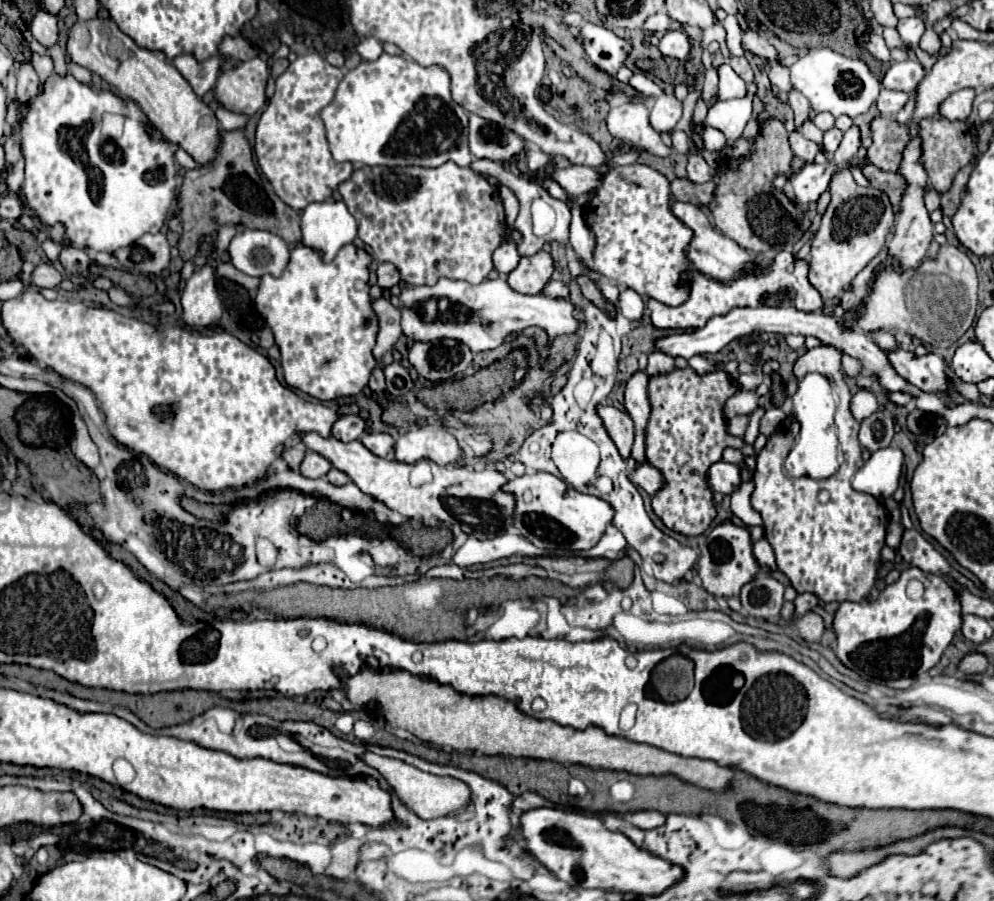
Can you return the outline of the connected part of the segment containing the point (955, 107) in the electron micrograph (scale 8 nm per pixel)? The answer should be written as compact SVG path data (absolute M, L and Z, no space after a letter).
M973 88L957 90L941 104L939 114L943 118L949 118L949 120L967 120L969 114L971 114L973 98L975 98L975 90Z

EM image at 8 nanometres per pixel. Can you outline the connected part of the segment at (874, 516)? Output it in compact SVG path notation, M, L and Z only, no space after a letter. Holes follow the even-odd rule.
M831 344L815 346L797 358L793 374L797 380L801 380L809 372L819 372L837 392L839 406L835 424L839 430L839 444L845 456L843 466L833 476L823 480L813 480L809 476L787 476L783 462L795 446L799 434L799 422L787 420L773 436L769 436L767 446L757 454L757 468L753 474L755 492L751 496L751 506L763 518L763 526L767 530L765 538L773 546L779 570L791 580L791 586L799 594L815 592L823 602L861 602L875 584L889 520L887 510L879 498L851 488L851 478L855 470L863 464L863 460L861 444L857 440L859 422L851 416L849 410L851 394L843 378L841 356L843 352ZM823 488L827 488L831 494L827 504L817 502L817 494Z

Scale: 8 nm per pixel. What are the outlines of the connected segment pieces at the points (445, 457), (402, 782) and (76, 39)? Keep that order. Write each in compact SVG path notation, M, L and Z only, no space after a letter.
M429 426L403 434L395 446L395 458L407 464L427 458L437 466L447 466L461 460L461 446L447 428Z
M365 752L363 762L371 768L375 768L387 782L389 786L395 790L397 798L419 818L441 818L441 816L449 816L453 812L457 812L459 808L463 808L465 804L471 802L471 790L465 782L451 778L451 776L435 776L429 772L423 772L403 760L395 760L395 758L387 758L387 756L379 756L373 752Z
M101 18L77 20L67 32L65 52L75 64L99 74L105 82L117 86L121 94L129 94L129 98L133 98L141 110L145 110L149 122L161 130L165 140L177 142L187 154L193 156L197 164L209 162L209 158L217 154L219 124L213 110L201 102L201 98L197 98L187 80L171 62L167 62L165 54L137 46L117 28L113 20Z

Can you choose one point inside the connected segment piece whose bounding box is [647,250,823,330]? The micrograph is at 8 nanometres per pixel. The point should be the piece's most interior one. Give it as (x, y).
(707, 298)

